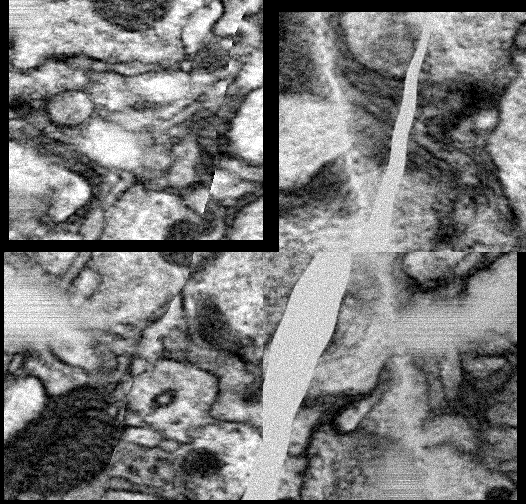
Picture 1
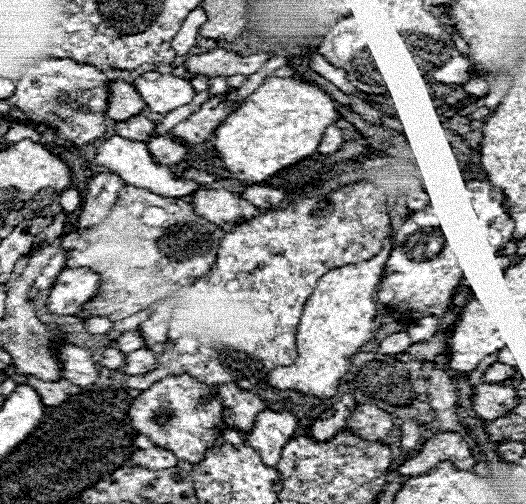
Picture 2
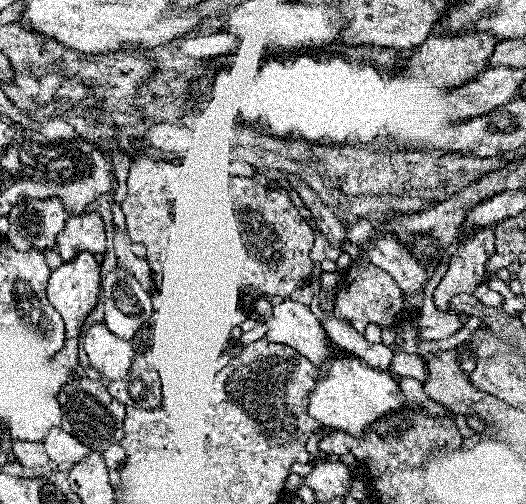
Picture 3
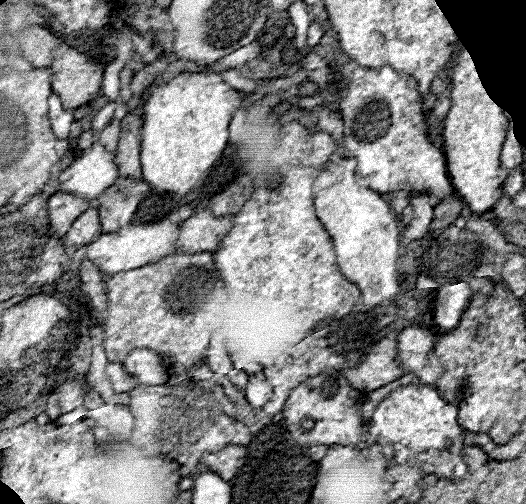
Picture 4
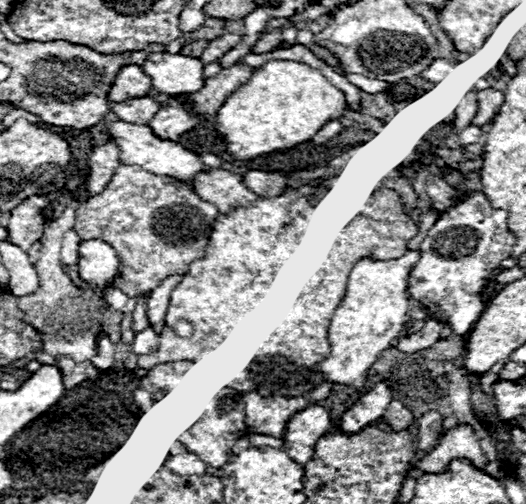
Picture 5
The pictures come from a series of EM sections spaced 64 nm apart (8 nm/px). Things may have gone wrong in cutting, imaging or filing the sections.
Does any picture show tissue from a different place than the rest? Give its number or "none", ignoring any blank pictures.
3

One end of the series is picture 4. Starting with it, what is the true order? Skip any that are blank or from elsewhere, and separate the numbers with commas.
4, 5, 2, 1

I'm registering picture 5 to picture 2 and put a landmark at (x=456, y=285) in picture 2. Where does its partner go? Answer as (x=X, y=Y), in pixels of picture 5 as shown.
(x=480, y=287)

